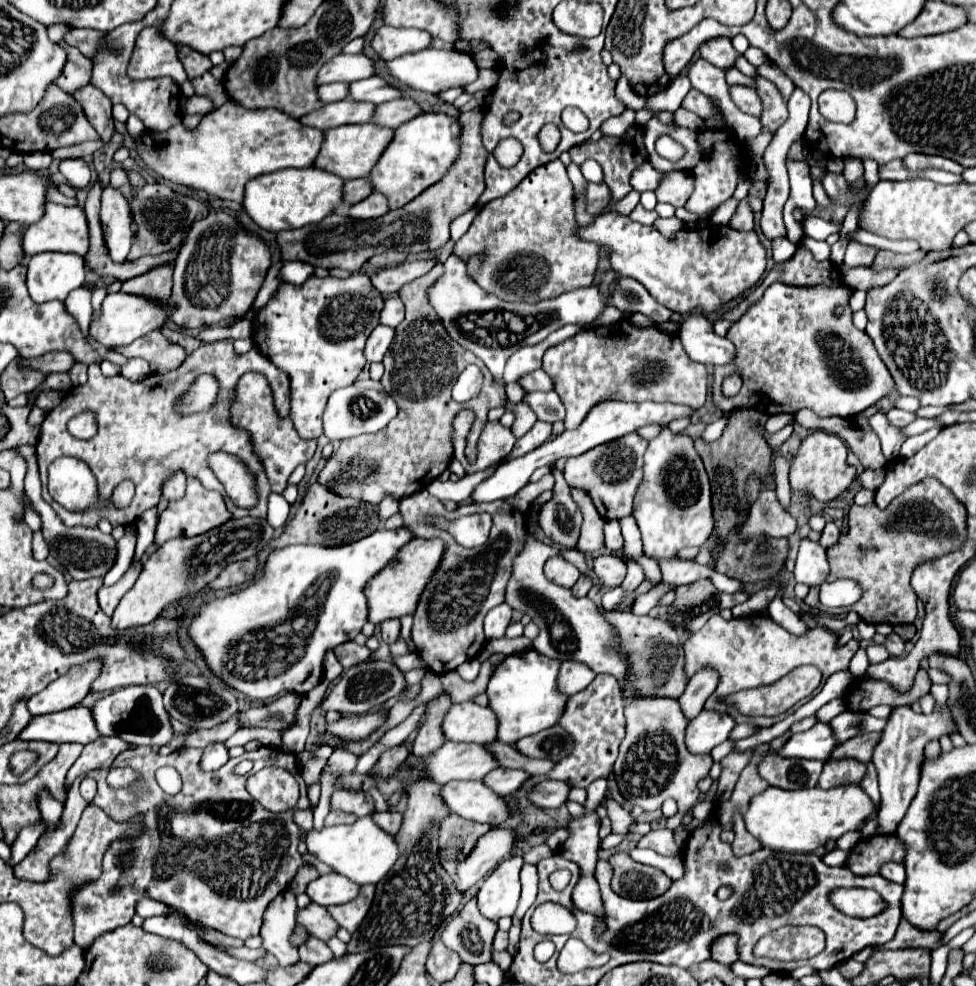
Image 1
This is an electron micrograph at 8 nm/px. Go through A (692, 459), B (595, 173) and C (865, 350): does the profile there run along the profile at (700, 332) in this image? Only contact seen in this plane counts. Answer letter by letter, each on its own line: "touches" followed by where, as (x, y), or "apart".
A: apart
B: apart
C: touches (735, 353)

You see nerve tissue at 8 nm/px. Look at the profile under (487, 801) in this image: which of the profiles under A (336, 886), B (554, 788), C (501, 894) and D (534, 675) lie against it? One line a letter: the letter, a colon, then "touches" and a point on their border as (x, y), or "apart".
A: apart
B: apart
C: apart
D: apart

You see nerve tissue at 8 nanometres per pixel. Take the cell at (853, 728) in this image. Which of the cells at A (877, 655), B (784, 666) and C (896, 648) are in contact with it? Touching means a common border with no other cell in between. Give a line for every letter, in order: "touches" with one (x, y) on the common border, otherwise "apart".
A: apart
B: apart
C: apart

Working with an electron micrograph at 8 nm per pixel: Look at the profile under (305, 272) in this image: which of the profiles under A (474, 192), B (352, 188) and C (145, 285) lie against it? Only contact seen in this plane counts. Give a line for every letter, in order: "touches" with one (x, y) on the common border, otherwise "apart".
A: touches (301, 261)
B: apart
C: apart

